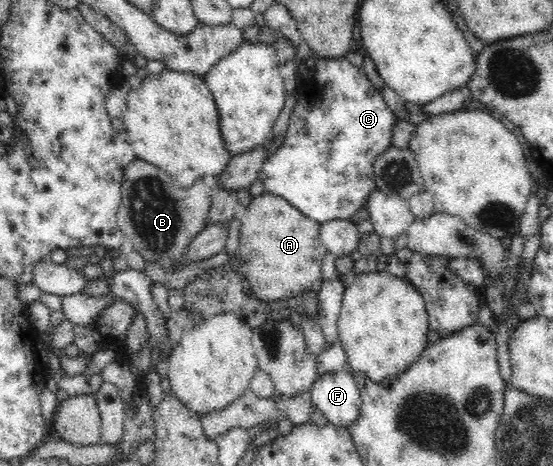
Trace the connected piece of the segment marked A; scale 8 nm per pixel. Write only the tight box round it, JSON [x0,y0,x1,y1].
[236,191,327,302]

